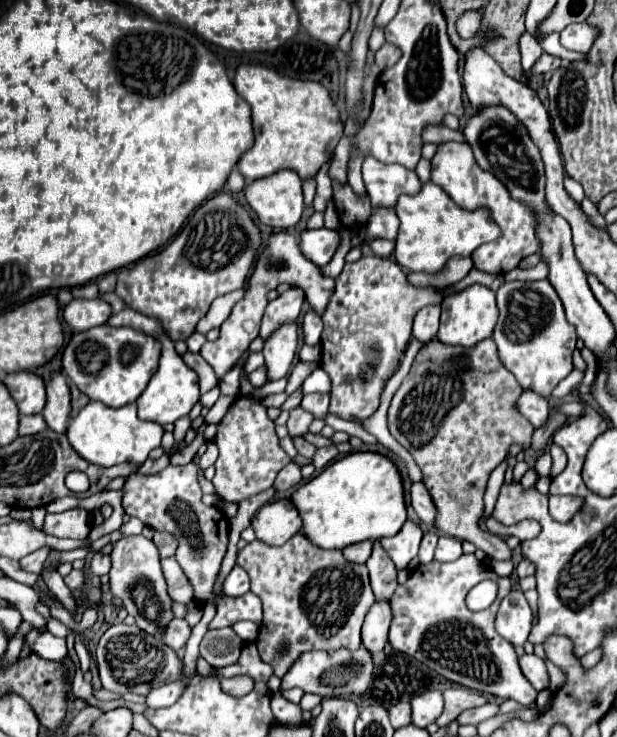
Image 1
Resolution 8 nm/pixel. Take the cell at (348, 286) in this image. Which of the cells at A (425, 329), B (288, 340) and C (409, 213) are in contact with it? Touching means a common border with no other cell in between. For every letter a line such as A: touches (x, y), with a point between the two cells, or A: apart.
A: touches (417, 312)
B: apart
C: touches (398, 264)

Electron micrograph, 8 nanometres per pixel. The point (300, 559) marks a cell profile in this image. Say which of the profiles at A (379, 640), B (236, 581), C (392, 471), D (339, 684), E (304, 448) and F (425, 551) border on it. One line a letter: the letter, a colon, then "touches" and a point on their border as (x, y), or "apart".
A: touches (363, 621)
B: touches (247, 574)
C: touches (316, 544)
D: touches (318, 649)
E: apart
F: apart

